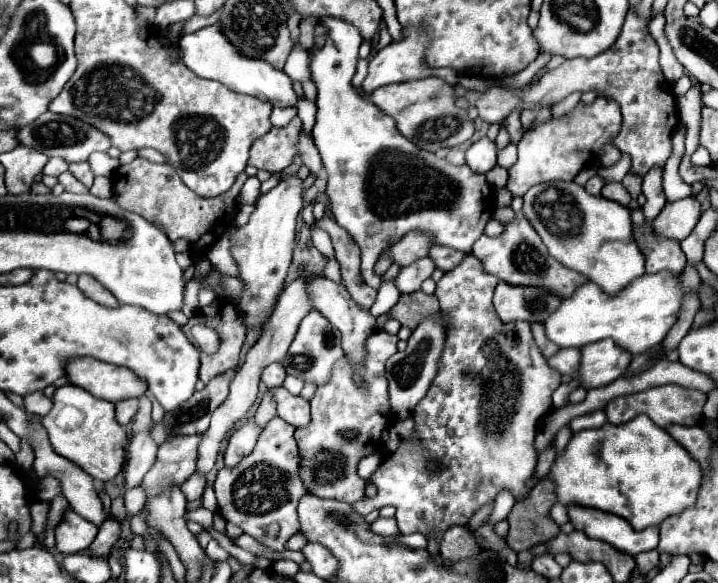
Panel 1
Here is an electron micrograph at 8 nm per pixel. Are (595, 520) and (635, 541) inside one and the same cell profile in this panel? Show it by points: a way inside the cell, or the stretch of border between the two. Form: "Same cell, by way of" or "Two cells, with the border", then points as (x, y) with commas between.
Same cell, by way of (614, 530)

